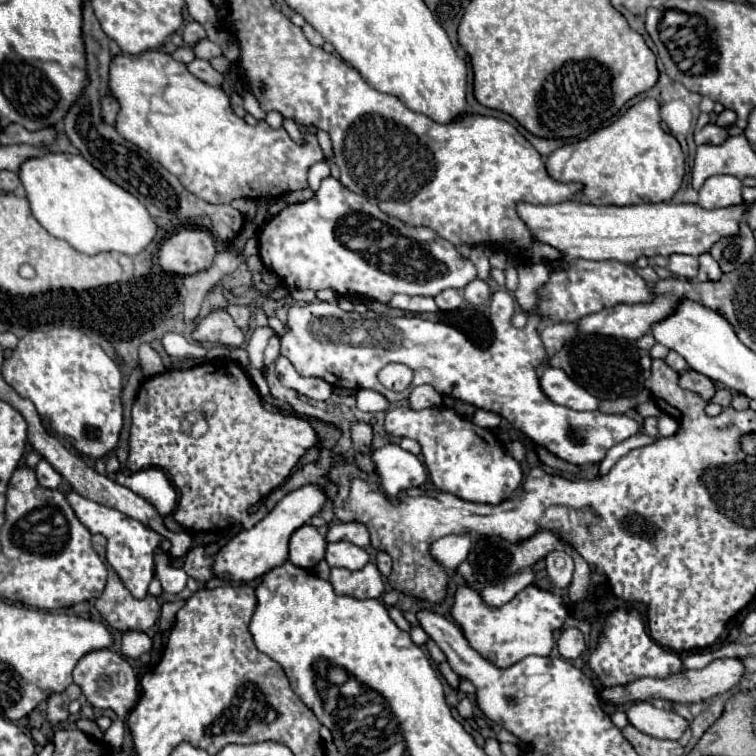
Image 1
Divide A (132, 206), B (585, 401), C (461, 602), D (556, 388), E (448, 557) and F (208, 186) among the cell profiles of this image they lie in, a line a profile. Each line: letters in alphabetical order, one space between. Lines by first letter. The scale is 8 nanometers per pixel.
A
B D
C
E
F

